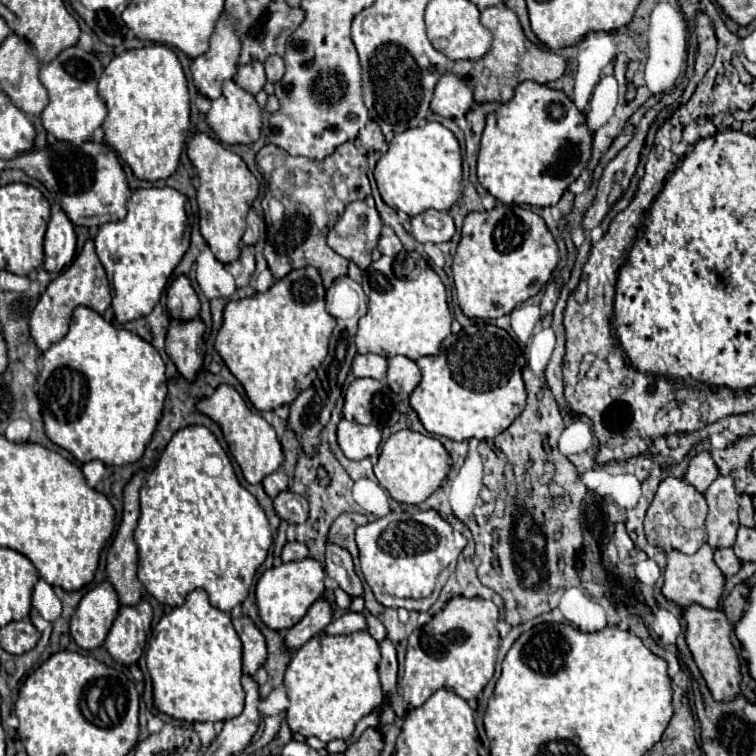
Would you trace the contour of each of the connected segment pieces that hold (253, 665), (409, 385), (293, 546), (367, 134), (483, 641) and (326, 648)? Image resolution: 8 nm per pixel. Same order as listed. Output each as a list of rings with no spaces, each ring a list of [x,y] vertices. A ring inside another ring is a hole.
[[[247,616],[233,618],[233,626],[243,642],[243,674],[253,676],[267,660],[265,638]]]
[[[395,356],[389,360],[387,386],[393,388],[393,392],[411,394],[419,382],[421,382],[421,372],[413,360],[405,356]]]
[[[287,542],[283,546],[283,552],[281,552],[281,560],[283,562],[293,562],[293,560],[305,560],[309,556],[309,550],[305,548],[305,544],[301,542]]]
[[[369,122],[358,134],[361,146],[365,148],[365,152],[380,151],[385,144],[385,137],[376,122]]]
[[[463,596],[451,598],[429,624],[409,636],[405,672],[401,680],[403,700],[411,706],[421,706],[441,688],[455,692],[463,700],[475,700],[495,672],[497,648],[501,642],[495,628],[497,618],[497,606],[491,600]]]
[[[367,630],[353,632],[349,636],[329,636],[325,633],[313,636],[291,656],[285,672],[291,702],[287,708],[287,724],[291,732],[317,736],[323,742],[335,738],[351,740],[355,724],[383,702],[379,662],[379,644]]]

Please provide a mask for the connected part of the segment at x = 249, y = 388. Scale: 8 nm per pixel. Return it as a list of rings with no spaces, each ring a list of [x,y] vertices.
[[[299,268],[277,280],[267,292],[249,296],[245,300],[227,302],[223,312],[223,326],[215,338],[215,350],[231,370],[231,374],[245,388],[251,404],[263,410],[275,410],[291,404],[303,390],[307,390],[317,378],[317,370],[327,356],[327,344],[335,328],[335,318],[325,310],[325,288],[315,268]]]

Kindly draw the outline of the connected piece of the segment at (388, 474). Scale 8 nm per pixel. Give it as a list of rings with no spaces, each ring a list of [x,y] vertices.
[[[409,428],[399,430],[387,438],[381,448],[379,462],[375,464],[375,476],[379,484],[401,504],[421,504],[427,500],[447,478],[449,454],[443,444],[433,436],[423,436]]]

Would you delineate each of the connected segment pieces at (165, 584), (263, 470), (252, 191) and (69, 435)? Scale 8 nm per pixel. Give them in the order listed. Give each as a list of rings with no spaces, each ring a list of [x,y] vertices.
[[[187,426],[173,434],[157,466],[147,474],[145,484],[141,486],[141,516],[135,530],[135,542],[139,548],[137,576],[159,604],[171,608],[181,606],[189,592],[203,588],[215,608],[231,612],[233,606],[247,598],[255,572],[267,558],[273,534],[263,508],[257,498],[239,484],[233,466],[213,432],[205,426]]]
[[[221,384],[213,396],[199,400],[195,408],[201,414],[207,414],[211,420],[215,420],[221,426],[225,442],[227,442],[233,458],[241,466],[243,478],[249,484],[261,484],[261,480],[265,476],[279,470],[279,466],[283,464],[283,450],[281,450],[281,444],[275,436],[275,430],[259,414],[255,414],[247,408],[245,400],[241,398],[241,394],[233,386]]]
[[[195,134],[189,140],[187,156],[193,162],[199,176],[197,204],[201,234],[209,244],[211,252],[217,256],[217,260],[221,260],[223,264],[235,262],[239,256],[239,242],[247,226],[247,212],[259,194],[259,182],[237,154],[223,148],[217,140],[209,138],[207,134]]]
[[[87,306],[75,308],[67,336],[43,352],[43,370],[39,372],[37,384],[47,438],[71,452],[81,464],[99,460],[107,466],[127,466],[141,460],[161,420],[163,400],[167,396],[165,364],[159,352],[137,334],[105,322],[101,314]]]

